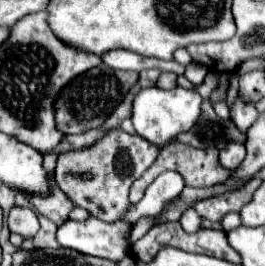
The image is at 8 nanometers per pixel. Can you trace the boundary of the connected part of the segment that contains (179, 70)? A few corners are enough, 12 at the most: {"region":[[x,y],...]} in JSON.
{"region":[[128,50],[106,52],[110,68],[142,72],[146,68],[184,74],[178,62],[144,58]]}

